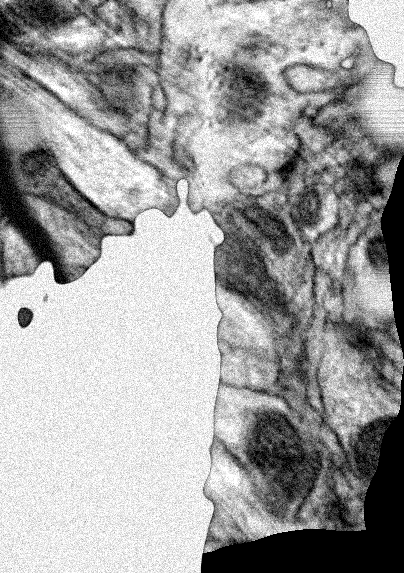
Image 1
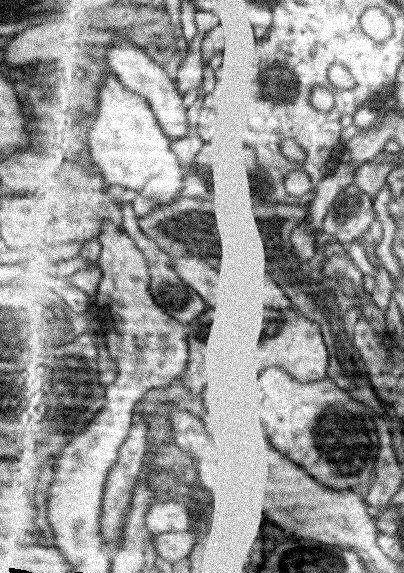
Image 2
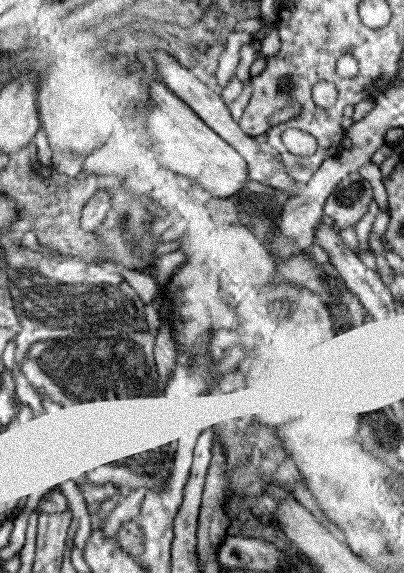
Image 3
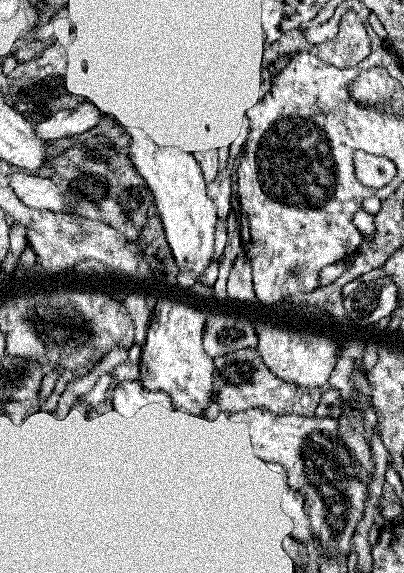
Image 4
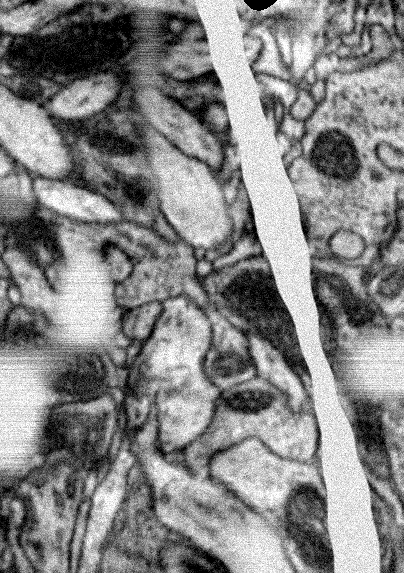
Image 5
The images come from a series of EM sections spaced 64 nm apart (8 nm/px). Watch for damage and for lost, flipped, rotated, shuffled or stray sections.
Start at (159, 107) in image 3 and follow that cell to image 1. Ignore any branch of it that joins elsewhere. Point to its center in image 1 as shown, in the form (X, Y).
(119, 185)

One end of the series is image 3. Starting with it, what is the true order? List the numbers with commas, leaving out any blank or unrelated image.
3, 2, 5, 1, 4

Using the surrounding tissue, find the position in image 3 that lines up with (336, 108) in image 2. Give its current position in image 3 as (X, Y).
(340, 100)

